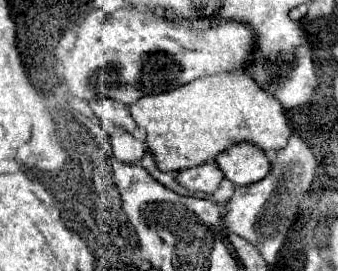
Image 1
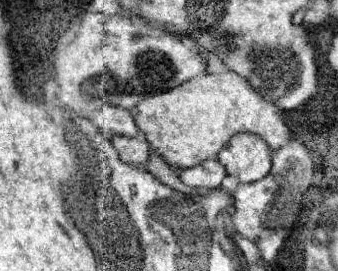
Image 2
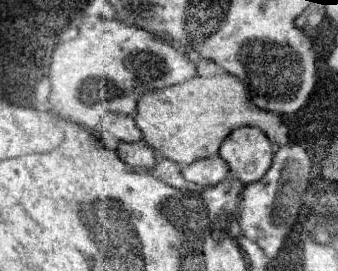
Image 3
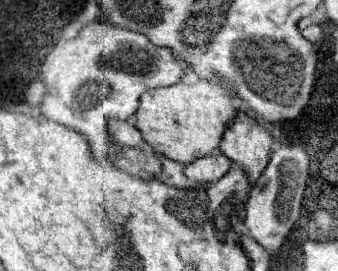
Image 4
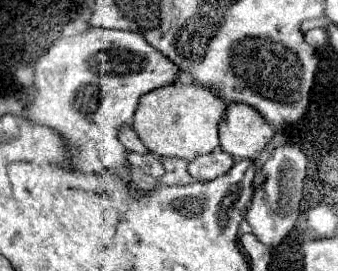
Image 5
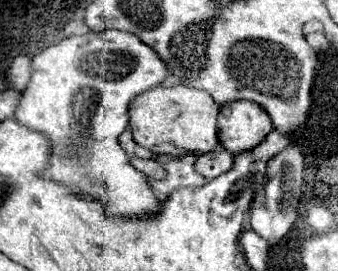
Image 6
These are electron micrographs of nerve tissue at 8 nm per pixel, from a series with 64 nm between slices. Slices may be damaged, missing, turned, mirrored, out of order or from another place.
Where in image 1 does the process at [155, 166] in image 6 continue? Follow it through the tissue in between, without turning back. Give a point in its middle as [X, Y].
[185, 128]

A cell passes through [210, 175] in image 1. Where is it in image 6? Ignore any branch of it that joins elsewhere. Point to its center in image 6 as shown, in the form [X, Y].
[219, 162]

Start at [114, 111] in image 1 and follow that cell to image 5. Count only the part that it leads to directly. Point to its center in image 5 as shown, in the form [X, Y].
[127, 137]

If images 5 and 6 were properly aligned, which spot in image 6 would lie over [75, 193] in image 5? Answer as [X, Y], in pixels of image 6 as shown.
[75, 193]

